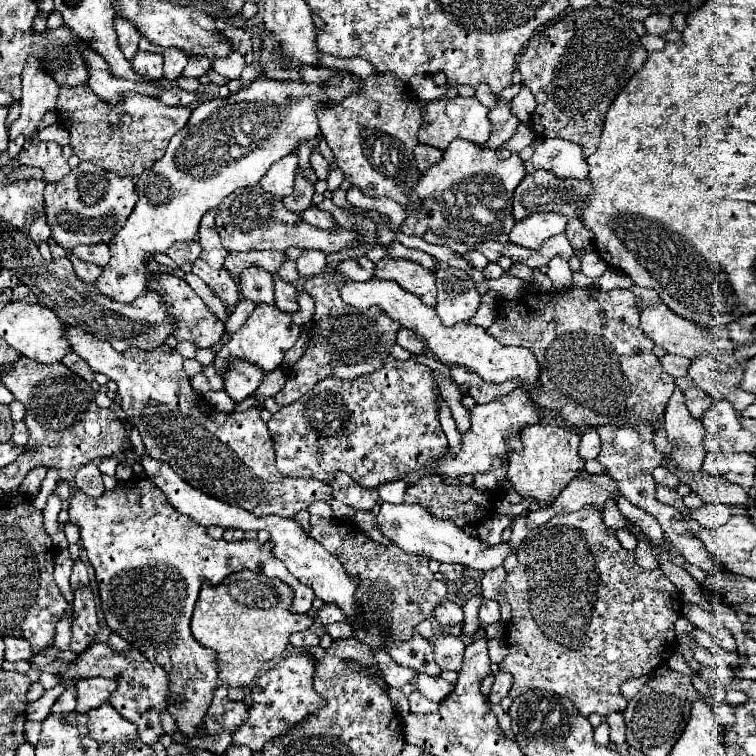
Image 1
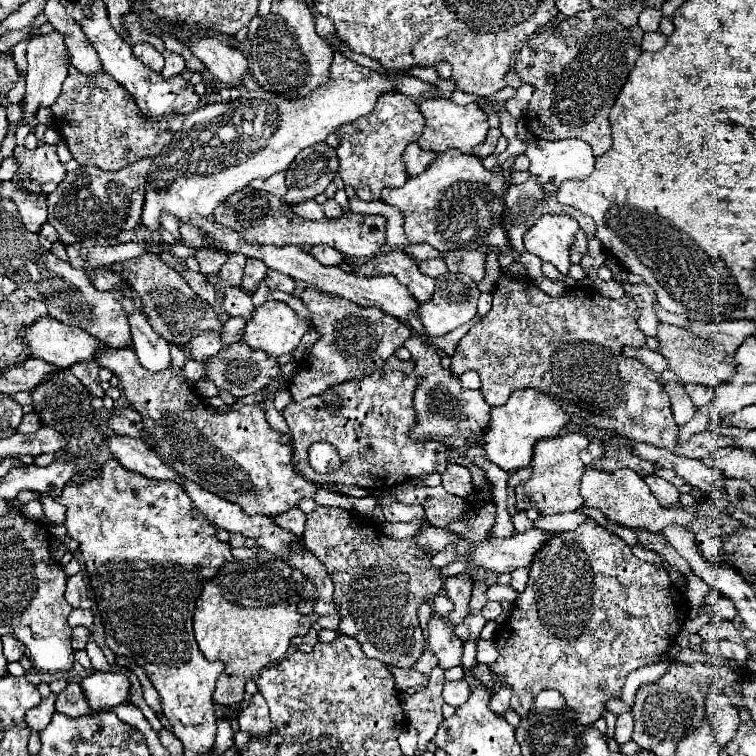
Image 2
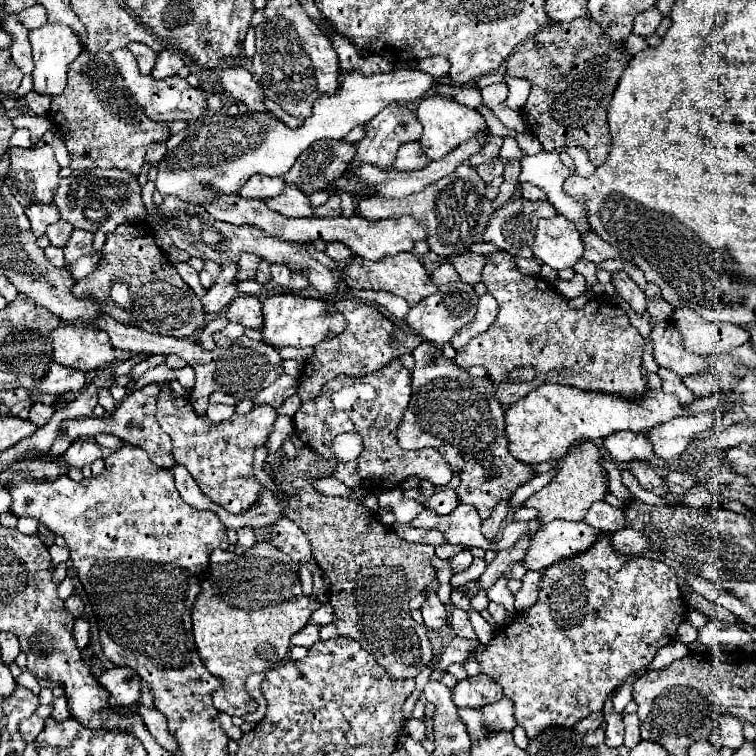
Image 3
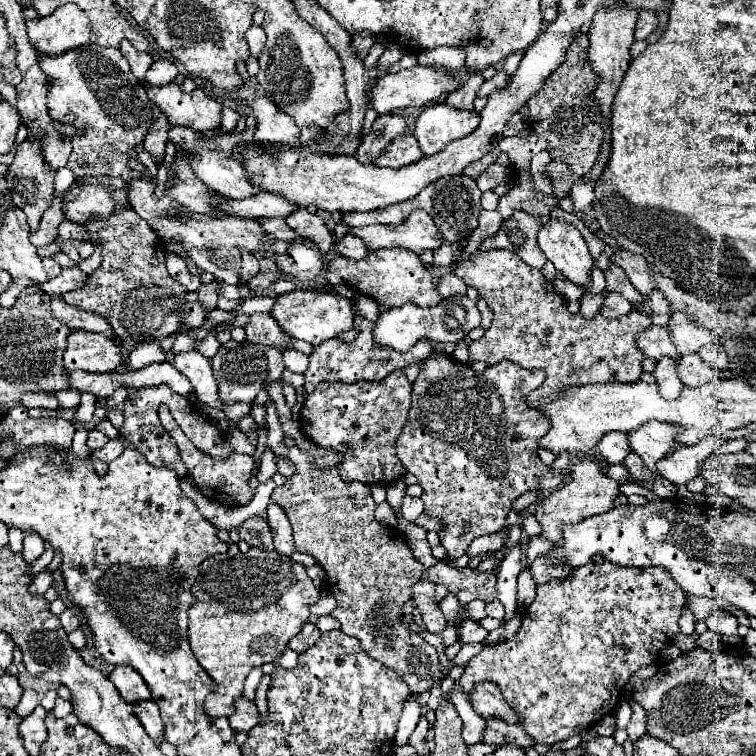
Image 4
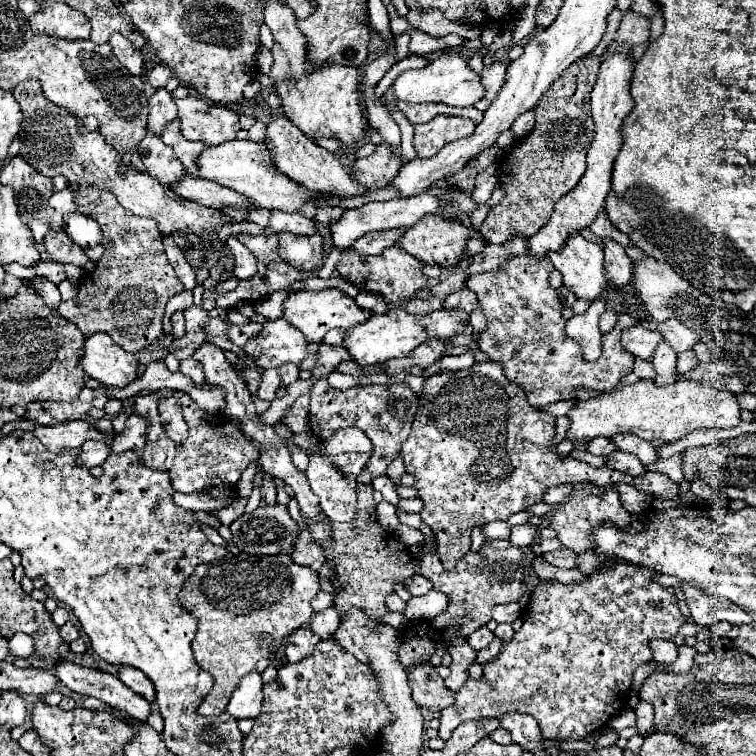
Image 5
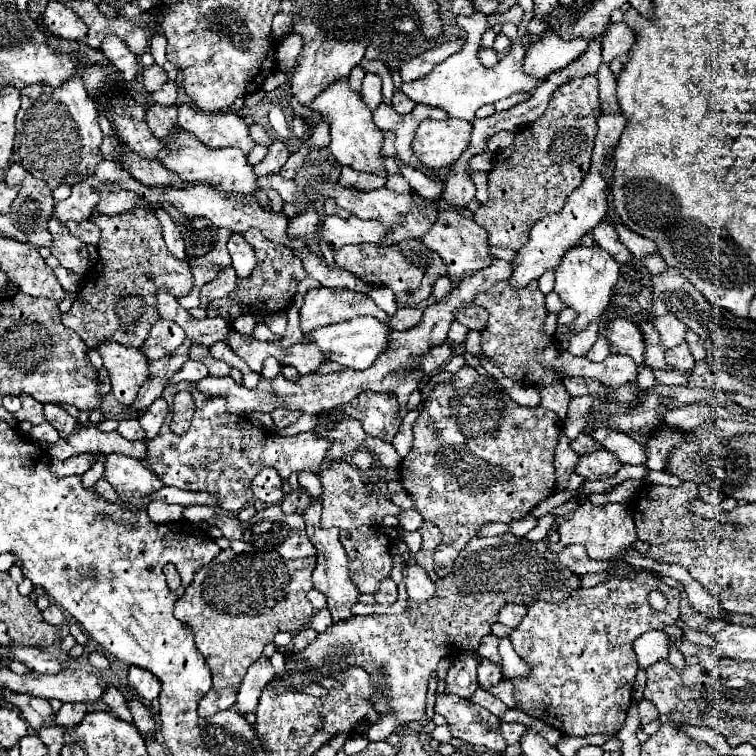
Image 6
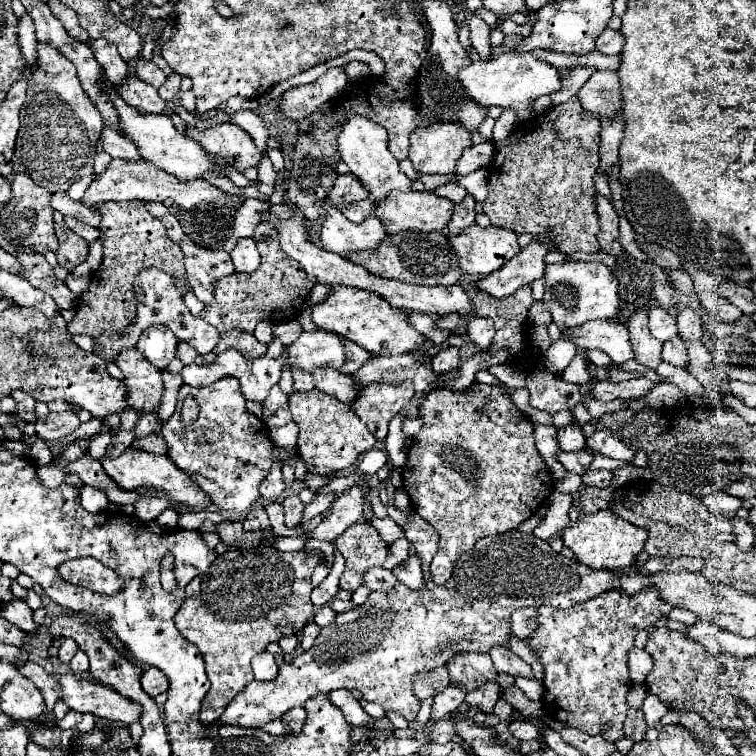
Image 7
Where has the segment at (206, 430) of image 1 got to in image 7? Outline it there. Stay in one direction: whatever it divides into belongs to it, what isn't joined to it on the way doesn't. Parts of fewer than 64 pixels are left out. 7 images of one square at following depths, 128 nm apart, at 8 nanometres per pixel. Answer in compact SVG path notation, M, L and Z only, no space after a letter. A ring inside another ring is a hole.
M186 398L184 406L182 406L182 420L184 420L184 424L194 422L196 416L198 416L198 402L194 398Z

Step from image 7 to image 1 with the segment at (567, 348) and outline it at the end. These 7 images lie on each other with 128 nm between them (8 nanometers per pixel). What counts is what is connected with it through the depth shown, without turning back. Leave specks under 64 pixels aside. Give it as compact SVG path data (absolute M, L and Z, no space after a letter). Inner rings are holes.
M532 214L514 224L510 232L510 240L524 248L540 248L550 236L556 236L566 230L568 218L562 214ZM558 257L553 259L553 266L548 268L548 278L554 282L556 290L572 288L572 270L568 261Z

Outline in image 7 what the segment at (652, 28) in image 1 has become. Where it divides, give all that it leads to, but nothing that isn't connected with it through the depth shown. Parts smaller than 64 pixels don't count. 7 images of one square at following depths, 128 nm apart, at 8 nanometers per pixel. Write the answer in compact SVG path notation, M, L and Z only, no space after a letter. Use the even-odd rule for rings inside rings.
M606 28L596 40L596 50L600 50L602 54L620 54L622 48L624 48L624 36L610 28Z

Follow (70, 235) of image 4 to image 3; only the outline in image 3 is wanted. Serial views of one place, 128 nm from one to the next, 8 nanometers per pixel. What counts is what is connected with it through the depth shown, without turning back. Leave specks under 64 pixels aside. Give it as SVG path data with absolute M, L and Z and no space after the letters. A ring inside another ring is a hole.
M58 220L56 224L52 224L52 226L48 228L46 236L50 238L50 244L52 244L52 246L56 246L56 248L64 248L66 242L68 242L68 238L70 238L70 234L72 234L72 230L74 230L74 228L68 226L68 222Z

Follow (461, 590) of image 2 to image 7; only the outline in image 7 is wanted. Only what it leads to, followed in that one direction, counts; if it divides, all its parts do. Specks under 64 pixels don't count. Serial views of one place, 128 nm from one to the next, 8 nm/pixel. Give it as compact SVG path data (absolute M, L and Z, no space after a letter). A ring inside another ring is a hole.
M494 646L490 650L490 656L492 656L492 662L496 666L498 672L506 672L510 676L522 676L522 678L534 678L534 672L532 668L520 660L514 652L510 652L508 648L504 646Z

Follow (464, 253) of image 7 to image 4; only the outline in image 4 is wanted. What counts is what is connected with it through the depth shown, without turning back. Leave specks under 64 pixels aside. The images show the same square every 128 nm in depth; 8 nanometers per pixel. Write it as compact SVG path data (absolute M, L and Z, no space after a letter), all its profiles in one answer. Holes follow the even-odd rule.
M424 210L412 212L408 220L398 226L364 226L352 228L350 234L362 238L370 250L400 246L416 254L422 254L424 250L436 250L444 244L440 230Z

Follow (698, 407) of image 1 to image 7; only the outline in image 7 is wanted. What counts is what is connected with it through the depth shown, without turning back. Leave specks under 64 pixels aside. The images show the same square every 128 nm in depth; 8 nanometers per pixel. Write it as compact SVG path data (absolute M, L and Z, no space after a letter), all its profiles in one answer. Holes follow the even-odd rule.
M674 336L672 340L664 342L662 360L668 362L668 364L674 364L674 366L684 366L684 364L688 364L688 352L686 352L684 342L680 340L680 336Z

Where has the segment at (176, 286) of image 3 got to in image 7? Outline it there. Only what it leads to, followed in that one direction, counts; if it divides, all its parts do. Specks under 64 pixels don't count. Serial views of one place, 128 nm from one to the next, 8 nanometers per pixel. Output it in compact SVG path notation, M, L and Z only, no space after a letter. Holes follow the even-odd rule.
M104 202L94 210L102 216L100 230L104 232L104 258L100 268L92 274L90 288L76 302L76 318L68 324L70 334L88 334L92 338L100 336L100 332L122 332L128 324L132 324L136 318L134 278L142 268L160 268L176 278L176 286L182 294L190 290L180 246L168 240L164 224L148 214L144 202Z

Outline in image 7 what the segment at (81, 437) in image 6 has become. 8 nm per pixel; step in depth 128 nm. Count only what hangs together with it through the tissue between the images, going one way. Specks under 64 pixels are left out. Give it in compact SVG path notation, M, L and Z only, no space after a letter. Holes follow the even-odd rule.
M126 448L126 452L118 460L106 458L104 470L124 490L152 488L164 492L174 504L184 508L194 508L194 510L204 510L212 504L210 496L206 492L200 492L200 488L196 488L196 484L192 484L192 480L188 480L188 476L184 476L184 472L180 472L180 468L176 468L176 464L172 464L172 460L168 460L166 456L154 456L136 448Z

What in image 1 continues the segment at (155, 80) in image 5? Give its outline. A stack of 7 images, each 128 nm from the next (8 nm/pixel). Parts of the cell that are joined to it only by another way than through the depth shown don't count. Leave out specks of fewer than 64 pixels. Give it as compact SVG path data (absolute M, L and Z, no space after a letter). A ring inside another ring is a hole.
M178 48L164 50L164 78L176 80L180 76L180 72L184 70L186 62L188 62L188 56L182 50L178 50Z

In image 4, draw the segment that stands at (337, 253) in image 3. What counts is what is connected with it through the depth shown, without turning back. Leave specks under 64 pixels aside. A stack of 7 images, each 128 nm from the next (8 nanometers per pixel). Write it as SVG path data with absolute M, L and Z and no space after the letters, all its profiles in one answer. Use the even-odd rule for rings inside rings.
M350 233L340 243L336 244L336 250L338 254L355 260L364 258L369 252L364 240Z

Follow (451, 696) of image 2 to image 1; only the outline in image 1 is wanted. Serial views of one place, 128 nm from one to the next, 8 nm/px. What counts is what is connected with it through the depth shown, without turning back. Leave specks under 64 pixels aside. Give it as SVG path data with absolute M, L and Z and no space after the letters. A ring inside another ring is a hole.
M418 674L416 676L416 688L420 694L424 694L426 698L434 700L434 702L442 702L444 698L450 696L450 692L454 690L454 684L446 682L440 676L426 676L426 674Z

